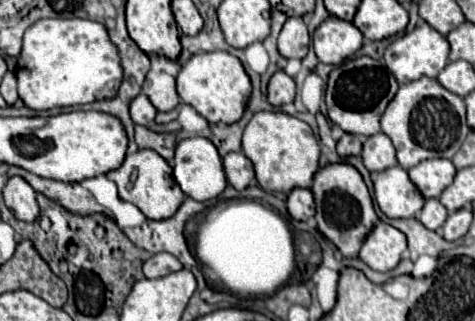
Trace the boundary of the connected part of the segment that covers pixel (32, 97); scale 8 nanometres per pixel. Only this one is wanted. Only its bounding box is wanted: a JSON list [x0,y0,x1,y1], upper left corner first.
[16,17,124,111]

